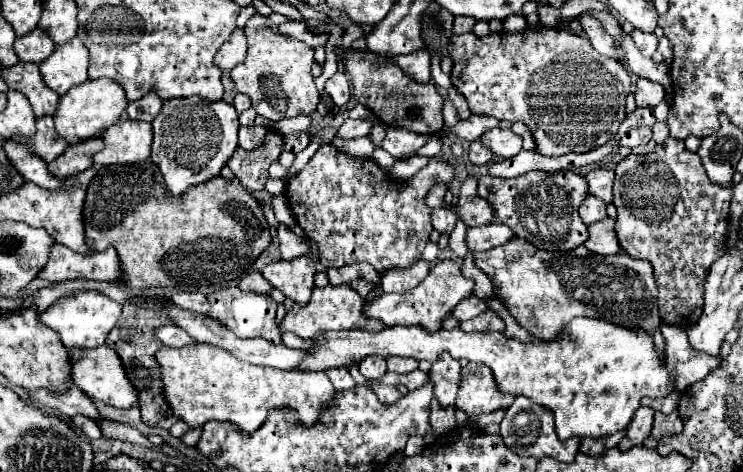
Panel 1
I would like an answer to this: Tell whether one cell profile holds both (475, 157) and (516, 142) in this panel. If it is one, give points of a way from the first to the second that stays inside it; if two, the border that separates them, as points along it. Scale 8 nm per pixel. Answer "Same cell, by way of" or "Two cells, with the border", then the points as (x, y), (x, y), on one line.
Two cells, with the border (481, 138), (484, 142), (484, 145), (488, 147), (489, 150), (491, 150), (494, 157)

